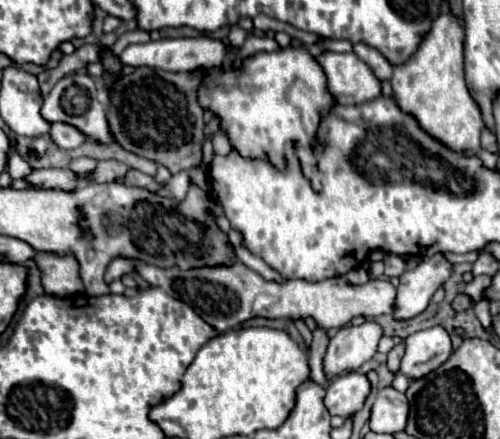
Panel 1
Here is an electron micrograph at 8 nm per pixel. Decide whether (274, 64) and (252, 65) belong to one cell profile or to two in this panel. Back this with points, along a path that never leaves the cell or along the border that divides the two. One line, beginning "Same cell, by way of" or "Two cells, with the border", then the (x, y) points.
Same cell, by way of (256, 64)

